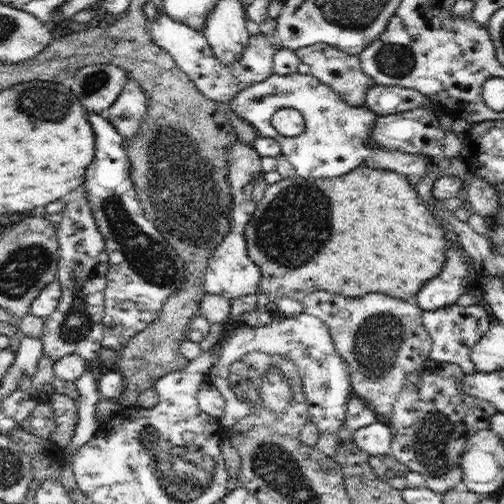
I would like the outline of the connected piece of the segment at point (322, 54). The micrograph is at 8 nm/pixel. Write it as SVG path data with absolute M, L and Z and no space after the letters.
M325 42L297 48L294 55L297 55L301 62L308 64L311 75L314 75L319 81L326 83L326 85L334 89L350 106L366 104L366 91L375 82L373 78L370 78L362 70L359 55L346 53L336 48L336 46L330 46L330 44L326 44Z

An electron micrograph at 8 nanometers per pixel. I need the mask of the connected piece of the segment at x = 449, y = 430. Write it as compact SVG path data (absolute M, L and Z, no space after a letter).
M426 360L416 373L408 374L398 401L394 404L392 417L387 421L394 434L391 456L406 465L410 472L420 474L426 481L425 487L441 495L447 490L455 489L456 484L463 482L461 462L466 440L479 430L488 429L492 416L498 413L490 402L474 398L460 387L464 378L465 373L458 364Z

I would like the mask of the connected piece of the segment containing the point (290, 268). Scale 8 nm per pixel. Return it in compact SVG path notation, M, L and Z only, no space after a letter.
M362 162L362 166L350 170L346 174L336 178L306 179L295 175L294 177L282 179L270 184L266 188L262 200L258 203L256 211L252 213L252 218L245 230L245 238L248 244L248 256L256 262L256 266L262 272L258 293L266 294L272 305L280 298L289 297L301 301L314 291L324 290L332 294L341 294L346 298L362 298L376 292L382 292L386 296L398 298L400 300L413 300L420 292L422 286L432 278L440 274L446 262L447 244L446 232L440 226L440 221L431 212L428 212L428 204L418 196L416 187L408 182L408 178L402 174L396 174L392 170L382 170L382 168L372 168Z

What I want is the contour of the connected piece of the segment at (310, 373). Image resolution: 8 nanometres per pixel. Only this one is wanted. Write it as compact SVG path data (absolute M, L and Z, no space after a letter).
M273 311L272 321L268 325L252 327L238 324L221 342L219 360L210 368L206 379L221 392L225 399L225 412L219 419L225 433L236 422L248 417L242 414L242 404L230 388L229 373L231 365L250 352L258 351L270 354L282 354L298 366L302 389L305 392L309 420L321 433L333 432L345 434L345 413L349 399L353 396L349 367L336 353L328 326L320 318L303 311L292 318L283 318Z

